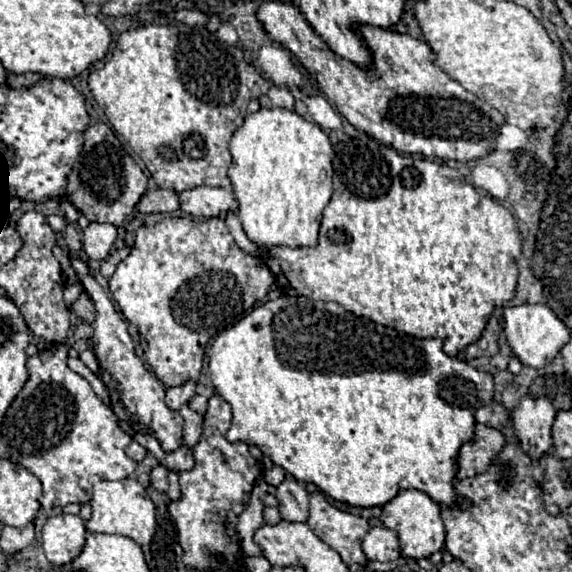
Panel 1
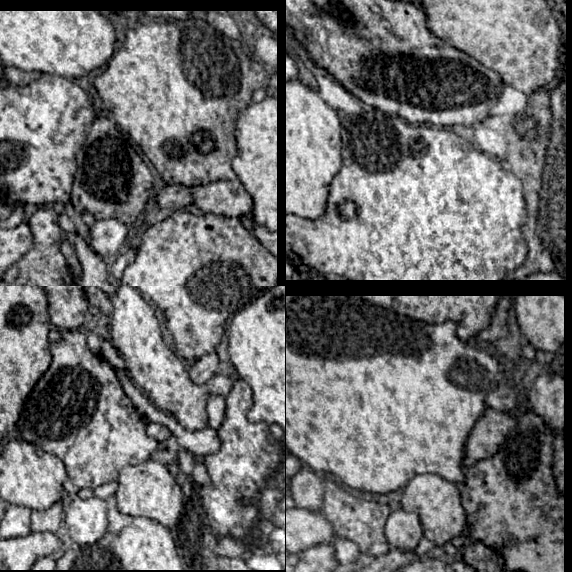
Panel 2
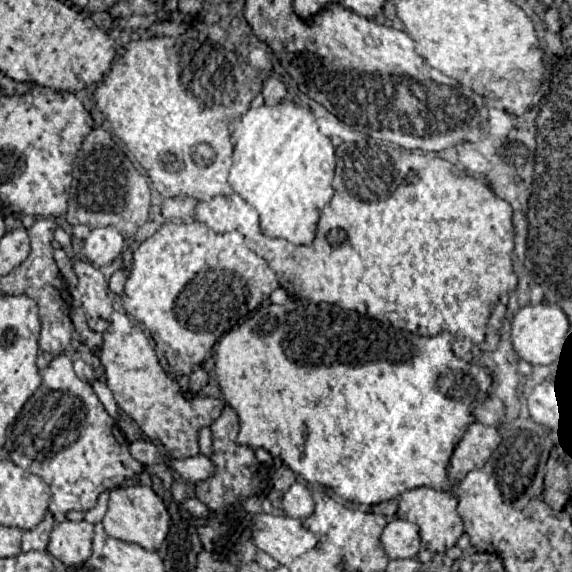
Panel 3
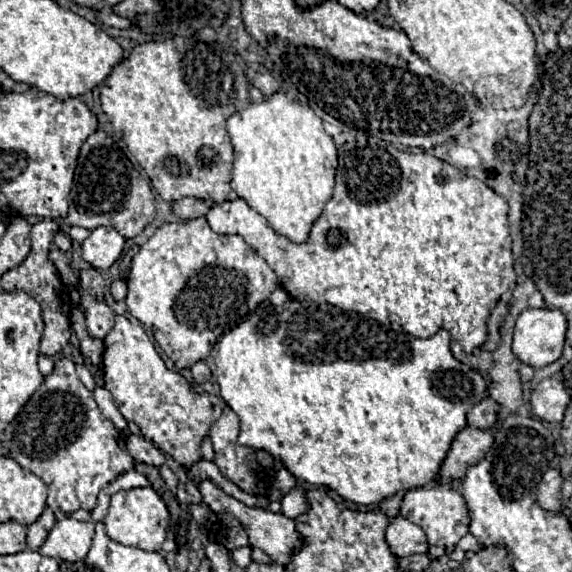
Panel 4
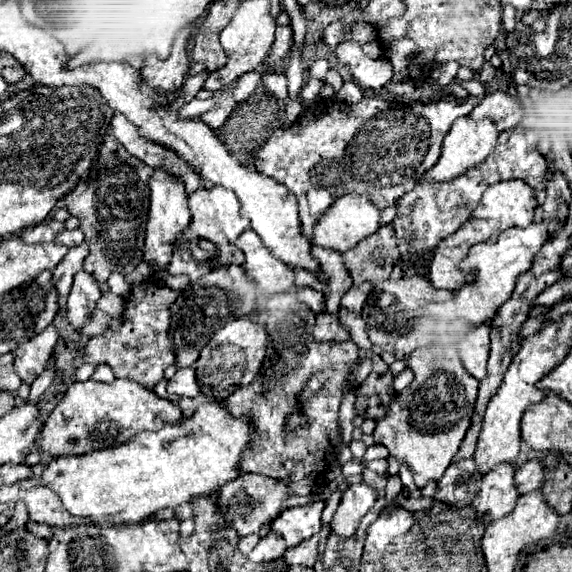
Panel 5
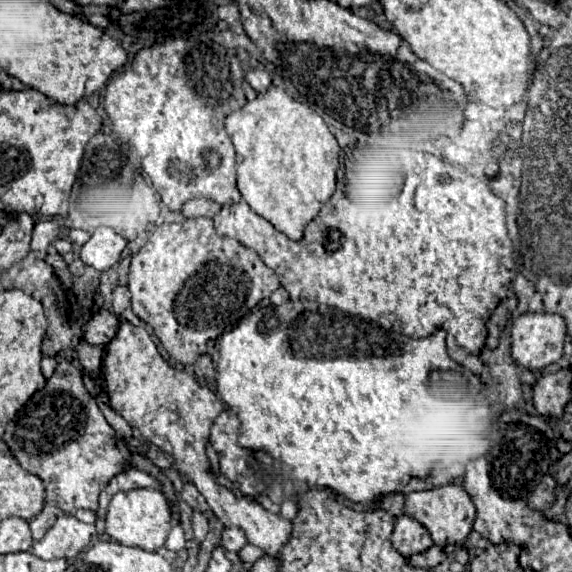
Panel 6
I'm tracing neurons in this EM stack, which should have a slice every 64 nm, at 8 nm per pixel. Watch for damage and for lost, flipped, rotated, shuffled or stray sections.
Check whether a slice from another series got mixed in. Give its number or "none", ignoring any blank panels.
5

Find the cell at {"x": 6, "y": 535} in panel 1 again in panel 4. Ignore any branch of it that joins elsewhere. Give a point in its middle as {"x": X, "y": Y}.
{"x": 36, "y": 535}

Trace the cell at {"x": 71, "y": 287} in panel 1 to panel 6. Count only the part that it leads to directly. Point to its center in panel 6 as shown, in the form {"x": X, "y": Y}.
{"x": 102, "y": 329}

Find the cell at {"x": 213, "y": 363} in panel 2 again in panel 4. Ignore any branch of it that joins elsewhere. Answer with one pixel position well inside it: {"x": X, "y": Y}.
{"x": 201, "y": 372}

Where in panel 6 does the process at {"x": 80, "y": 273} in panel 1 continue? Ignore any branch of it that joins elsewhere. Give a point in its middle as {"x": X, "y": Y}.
{"x": 172, "y": 411}

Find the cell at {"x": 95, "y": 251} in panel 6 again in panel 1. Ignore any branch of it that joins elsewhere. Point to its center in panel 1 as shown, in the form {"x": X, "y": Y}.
{"x": 99, "y": 239}

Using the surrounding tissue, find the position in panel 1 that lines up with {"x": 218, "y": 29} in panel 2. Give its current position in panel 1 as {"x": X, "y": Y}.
{"x": 217, "y": 37}

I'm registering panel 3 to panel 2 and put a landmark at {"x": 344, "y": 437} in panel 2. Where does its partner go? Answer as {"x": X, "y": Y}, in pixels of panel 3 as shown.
{"x": 338, "y": 448}

